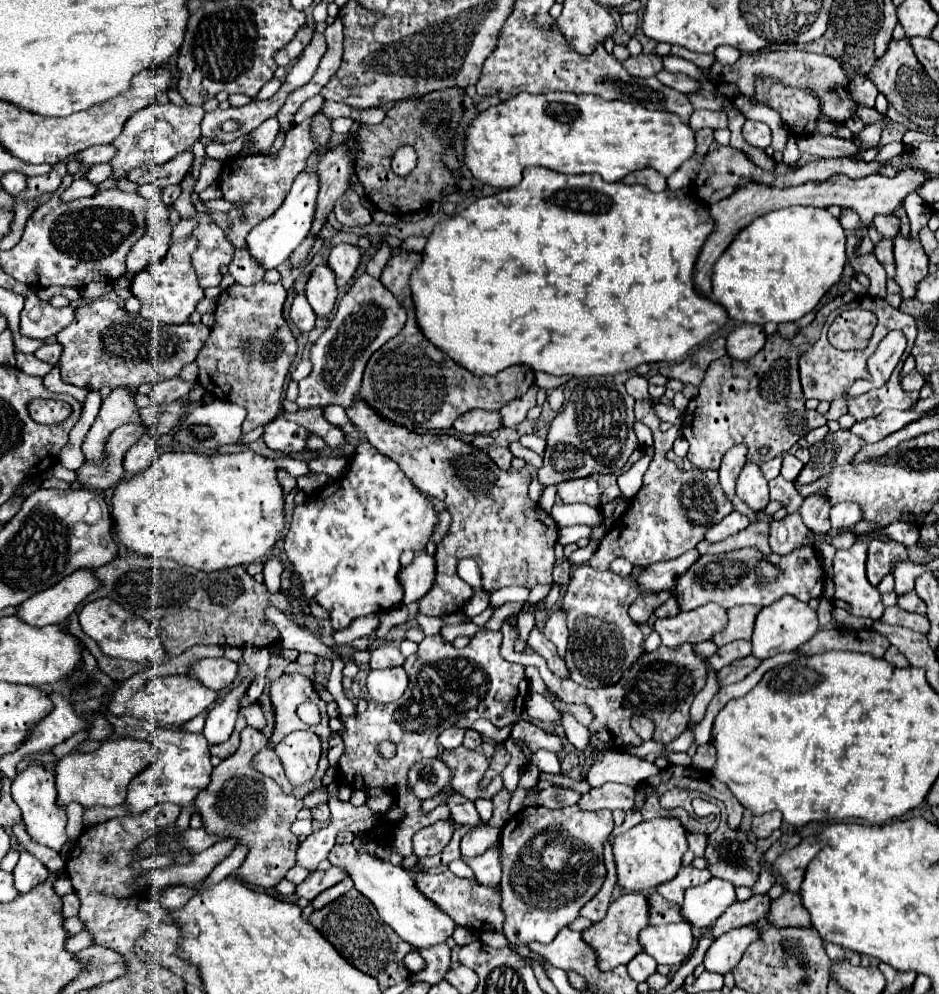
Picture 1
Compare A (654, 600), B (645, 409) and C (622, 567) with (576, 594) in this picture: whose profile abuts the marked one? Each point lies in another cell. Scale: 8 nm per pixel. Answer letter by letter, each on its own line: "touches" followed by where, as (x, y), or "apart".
A: touches (628, 610)
B: touches (597, 569)
C: touches (617, 574)

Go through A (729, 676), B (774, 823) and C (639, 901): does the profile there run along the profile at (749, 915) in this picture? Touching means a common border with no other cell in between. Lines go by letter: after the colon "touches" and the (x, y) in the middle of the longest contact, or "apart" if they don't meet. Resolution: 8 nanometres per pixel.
A: apart
B: apart
C: apart

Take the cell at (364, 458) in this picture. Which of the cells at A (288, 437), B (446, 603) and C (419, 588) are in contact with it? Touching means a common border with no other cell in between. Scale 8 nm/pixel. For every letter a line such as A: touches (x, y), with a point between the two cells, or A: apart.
A: apart
B: touches (399, 468)
C: touches (401, 585)

